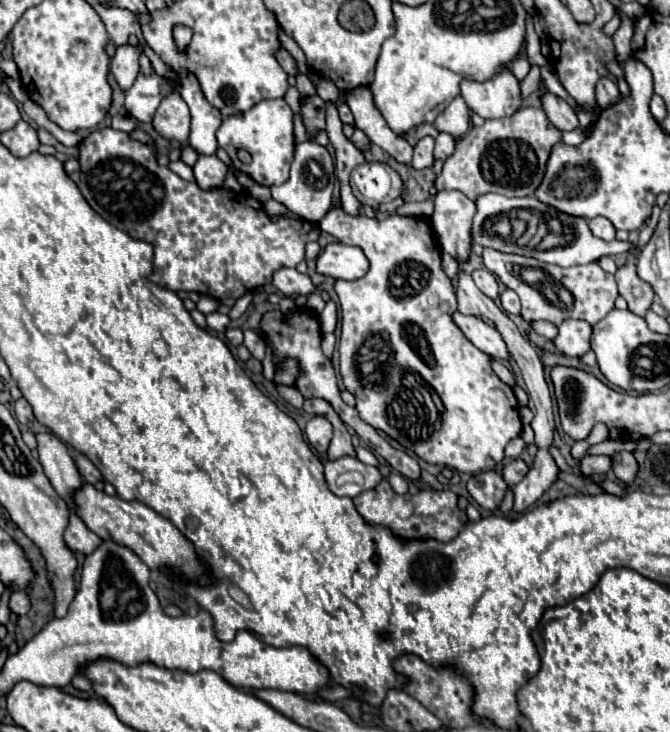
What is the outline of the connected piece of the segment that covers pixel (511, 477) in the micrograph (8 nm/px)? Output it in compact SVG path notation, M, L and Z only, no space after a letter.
M512 459L512 461L506 461L502 465L502 471L500 475L504 477L504 481L512 487L516 483L522 481L522 477L528 473L528 465L522 461L522 459Z

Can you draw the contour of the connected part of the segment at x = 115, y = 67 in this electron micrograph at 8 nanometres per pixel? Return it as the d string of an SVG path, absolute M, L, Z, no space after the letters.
M122 45L122 47L118 47L116 55L110 61L110 73L114 75L114 79L116 79L118 87L122 89L122 93L126 93L134 85L134 81L140 73L138 55L140 55L138 47Z

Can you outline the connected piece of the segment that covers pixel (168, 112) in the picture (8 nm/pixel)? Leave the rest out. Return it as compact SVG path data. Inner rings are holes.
M172 93L168 95L152 121L154 129L158 131L158 135L162 135L168 141L188 141L188 133L190 133L190 113L188 113L188 105L182 101L180 95Z

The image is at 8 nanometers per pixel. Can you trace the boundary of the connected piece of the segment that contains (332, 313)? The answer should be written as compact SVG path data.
M328 301L326 307L324 307L324 311L320 313L320 329L322 329L324 333L334 333L336 321L338 321L336 305L334 305L334 301Z

